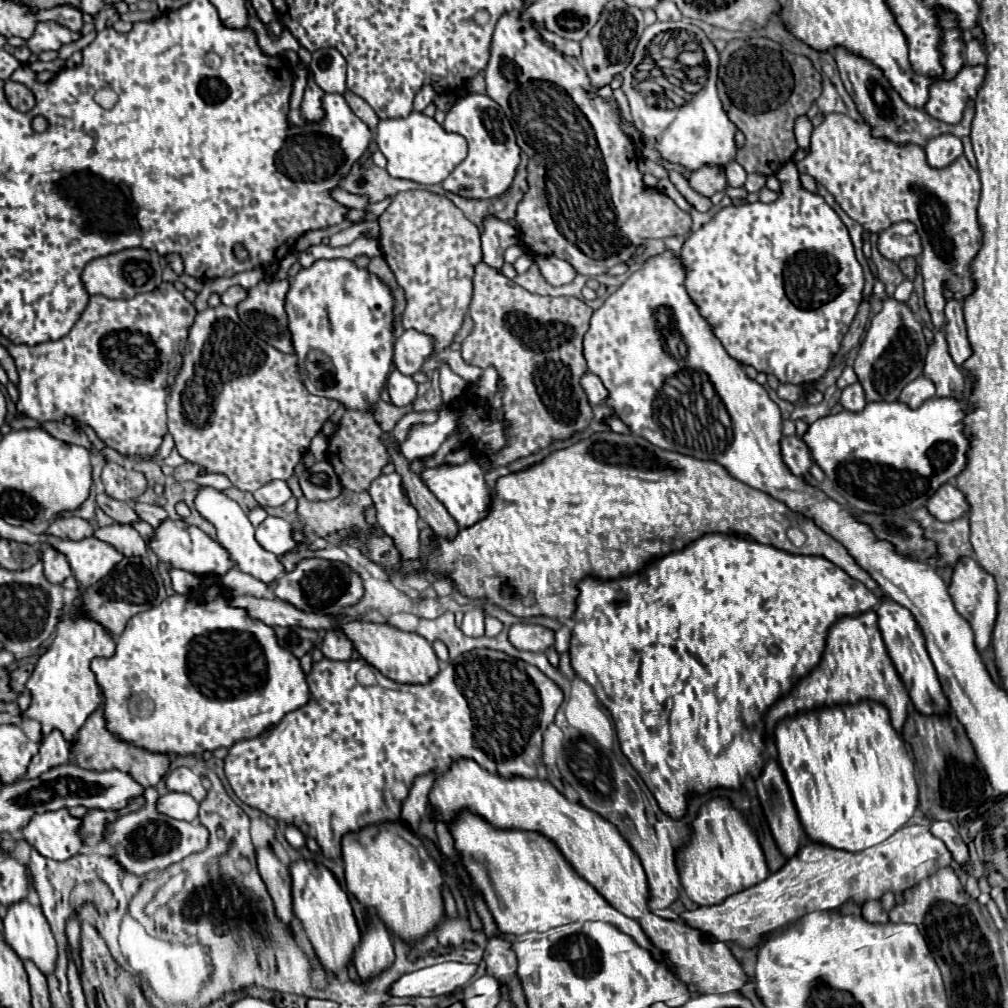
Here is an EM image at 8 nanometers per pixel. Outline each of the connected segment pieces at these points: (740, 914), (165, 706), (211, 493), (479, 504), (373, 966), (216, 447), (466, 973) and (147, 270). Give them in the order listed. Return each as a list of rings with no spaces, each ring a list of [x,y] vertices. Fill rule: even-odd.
[[[905,825],[887,841],[859,853],[833,849],[823,843],[807,843],[787,859],[779,871],[771,873],[761,883],[729,895],[719,905],[685,911],[681,917],[689,927],[711,933],[717,941],[733,941],[739,947],[751,949],[761,941],[761,935],[807,913],[834,910],[848,900],[861,905],[868,899],[881,899],[885,891],[901,893],[927,873],[949,863],[951,853],[947,845],[931,835],[929,825]]]
[[[221,593],[217,595],[213,601],[205,601],[205,599],[199,599],[199,597],[191,597],[191,595],[171,595],[167,597],[161,605],[157,607],[151,607],[143,613],[137,613],[135,617],[129,619],[125,631],[121,633],[121,637],[117,639],[117,649],[115,649],[115,655],[113,657],[95,657],[91,661],[91,671],[95,673],[97,677],[97,685],[101,689],[101,695],[103,695],[103,719],[105,719],[105,729],[115,735],[117,739],[125,741],[125,743],[131,743],[135,747],[141,747],[145,751],[151,751],[151,753],[177,753],[177,755],[201,755],[205,751],[215,751],[219,747],[231,747],[235,741],[241,741],[241,739],[253,739],[253,737],[259,737],[269,725],[277,725],[285,713],[289,711],[295,711],[299,707],[303,707],[309,699],[311,699],[311,693],[307,689],[307,681],[305,681],[305,673],[299,665],[299,659],[283,649],[277,641],[277,635],[275,635],[275,629],[265,625],[263,621],[257,621],[257,619],[251,619],[247,615],[245,609],[241,607],[233,607],[229,605],[229,595]],[[145,693],[151,701],[153,701],[153,713],[147,715],[147,717],[139,717],[135,715],[131,709],[129,709],[129,699],[135,697],[135,695],[141,695]]]
[[[201,487],[201,489],[199,489],[197,499],[195,499],[195,507],[197,507],[197,511],[199,511],[207,521],[211,521],[211,523],[215,525],[215,529],[217,529],[217,543],[229,553],[229,557],[235,561],[237,569],[243,571],[243,573],[249,573],[249,575],[253,575],[255,579],[263,581],[265,585],[273,587],[275,579],[285,573],[285,567],[283,567],[283,563],[279,561],[277,555],[265,551],[265,549],[257,543],[255,535],[253,535],[255,529],[253,529],[251,521],[247,519],[245,511],[243,511],[233,499],[229,499],[227,495],[223,495],[221,491],[217,491],[217,489],[213,489],[213,487]]]
[[[441,463],[439,467],[425,467],[421,471],[421,479],[427,483],[431,493],[445,505],[449,515],[457,521],[459,527],[473,525],[475,521],[483,519],[487,513],[487,505],[491,501],[491,489],[483,479],[483,471],[479,465],[447,465]]]
[[[371,919],[353,957],[359,979],[367,983],[369,979],[387,971],[393,965],[393,961],[395,953],[393,953],[391,933],[379,919]]]
[[[221,303],[197,313],[193,321],[183,357],[183,369],[169,395],[167,423],[179,455],[189,463],[207,469],[201,471],[201,475],[221,473],[229,477],[233,487],[241,491],[255,491],[273,479],[287,481],[293,475],[293,467],[309,449],[311,439],[337,409],[337,401],[315,397],[303,389],[299,369],[295,369],[295,355],[281,353],[261,341],[247,325],[243,325],[235,307]]]
[[[439,963],[431,965],[413,973],[403,975],[399,981],[395,981],[391,993],[395,997],[433,997],[433,995],[443,995],[451,993],[457,987],[463,987],[469,983],[469,979],[475,975],[477,965],[467,965],[467,963]]]
[[[123,249],[105,257],[89,261],[81,273],[81,281],[89,295],[105,295],[107,299],[131,299],[133,295],[147,293],[161,285],[161,257],[147,249]]]

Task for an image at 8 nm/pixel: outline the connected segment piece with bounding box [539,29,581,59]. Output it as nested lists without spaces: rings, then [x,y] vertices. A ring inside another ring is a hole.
[[[539,29],[539,33],[543,35],[543,39],[545,39],[547,43],[551,43],[551,45],[553,45],[555,49],[559,49],[561,53],[579,59],[579,55],[581,55],[581,47],[579,47],[579,43],[575,43],[575,41],[567,41],[567,39],[561,39],[559,35],[549,33],[549,31],[541,31],[541,29]]]

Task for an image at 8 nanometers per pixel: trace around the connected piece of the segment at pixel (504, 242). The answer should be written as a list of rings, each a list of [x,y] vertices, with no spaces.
[[[495,215],[483,219],[481,229],[481,247],[483,247],[483,261],[501,271],[503,253],[507,247],[517,243],[517,229]]]

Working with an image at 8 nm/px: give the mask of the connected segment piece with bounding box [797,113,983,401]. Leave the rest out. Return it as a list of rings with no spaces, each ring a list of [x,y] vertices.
[[[829,113],[823,119],[823,123],[813,129],[809,153],[805,155],[803,161],[797,163],[797,169],[799,169],[799,173],[807,173],[817,183],[821,183],[835,197],[839,207],[851,219],[861,223],[871,233],[881,233],[899,221],[915,223],[915,227],[919,229],[919,235],[923,237],[923,253],[919,257],[919,265],[921,265],[921,273],[925,279],[925,301],[927,301],[927,309],[931,313],[933,325],[937,327],[935,343],[929,347],[929,353],[925,359],[923,377],[933,381],[933,385],[937,389],[935,397],[955,397],[955,399],[963,401],[965,375],[953,363],[953,359],[947,351],[945,333],[941,329],[945,325],[943,289],[945,287],[951,289],[955,293],[955,299],[959,299],[959,301],[975,289],[975,283],[971,281],[969,265],[971,265],[971,257],[975,257],[975,253],[979,251],[981,235],[983,235],[979,229],[979,221],[977,221],[977,205],[979,205],[979,195],[981,195],[981,183],[979,183],[977,171],[969,165],[965,155],[957,157],[949,167],[935,169],[927,163],[925,147],[915,145],[915,143],[899,145],[899,143],[893,143],[883,137],[873,137],[869,123],[865,123],[865,121],[857,123],[849,115],[843,115],[843,113]]]

